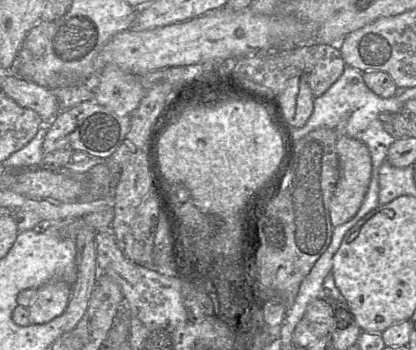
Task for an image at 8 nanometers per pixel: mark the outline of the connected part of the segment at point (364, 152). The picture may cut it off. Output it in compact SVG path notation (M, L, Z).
M341 136L336 142L339 160L339 179L330 203L330 221L333 228L352 219L364 200L372 175L372 161L368 147L361 141Z

